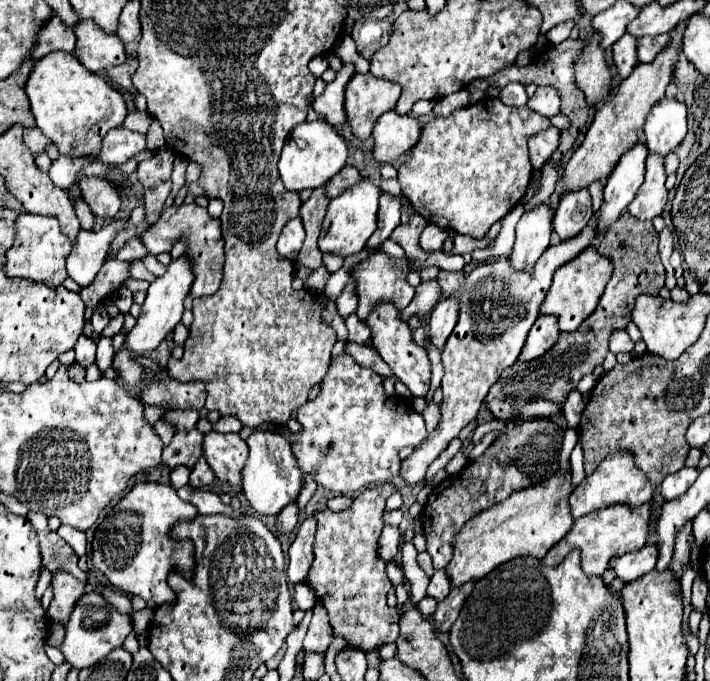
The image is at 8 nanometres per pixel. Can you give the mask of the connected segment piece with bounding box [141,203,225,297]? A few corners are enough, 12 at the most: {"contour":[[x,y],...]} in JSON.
{"contour":[[167,207],[145,229],[151,255],[177,241],[193,269],[191,297],[213,295],[223,277],[219,219],[205,207]]}

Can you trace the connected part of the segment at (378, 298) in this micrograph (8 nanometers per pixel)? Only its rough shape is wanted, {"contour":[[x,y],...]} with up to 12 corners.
{"contour":[[383,251],[353,271],[357,315],[365,323],[381,303],[405,309],[415,289],[407,259]]}

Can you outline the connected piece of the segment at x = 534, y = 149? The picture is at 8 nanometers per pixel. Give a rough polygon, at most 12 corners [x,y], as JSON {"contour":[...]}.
{"contour":[[547,127],[529,139],[533,169],[559,145],[559,129]]}

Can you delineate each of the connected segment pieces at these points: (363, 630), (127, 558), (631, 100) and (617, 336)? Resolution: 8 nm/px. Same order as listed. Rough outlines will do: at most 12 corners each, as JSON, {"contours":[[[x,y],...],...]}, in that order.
{"contours":[[[393,483],[315,511],[305,585],[333,637],[369,653],[399,635],[379,557]],[[137,481],[95,531],[93,565],[149,605],[195,569],[169,527],[197,509]],[[685,21],[599,105],[563,165],[561,197],[605,181],[665,97]],[[625,329],[613,331],[611,353],[631,353],[633,341]]]}

